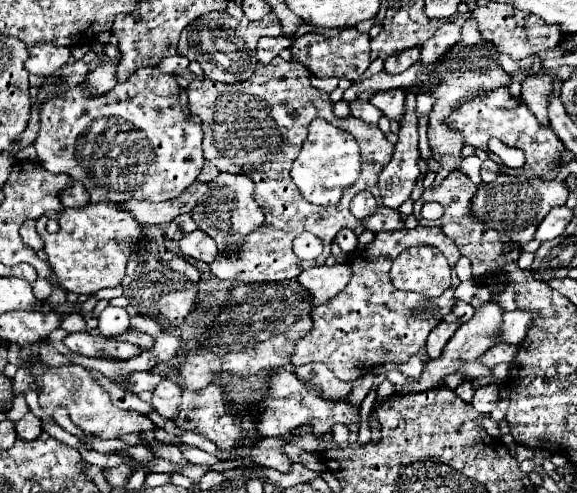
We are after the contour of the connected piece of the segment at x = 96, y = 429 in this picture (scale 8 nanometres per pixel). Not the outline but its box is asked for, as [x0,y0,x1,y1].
[40,365,154,439]

